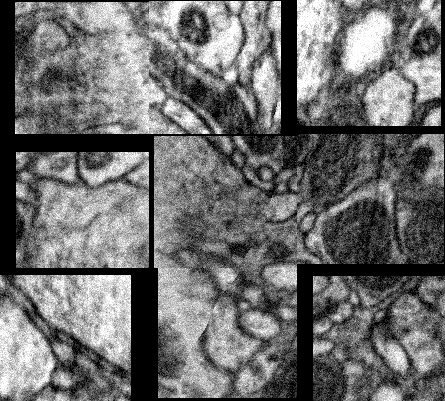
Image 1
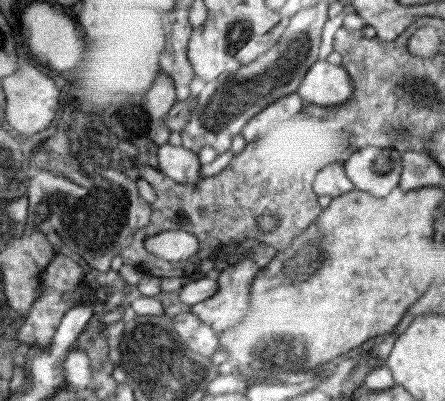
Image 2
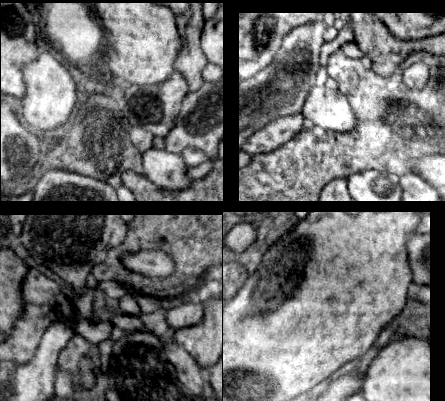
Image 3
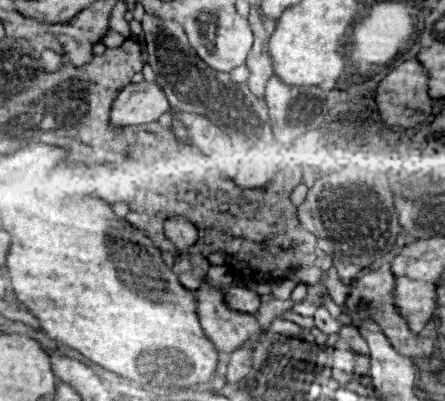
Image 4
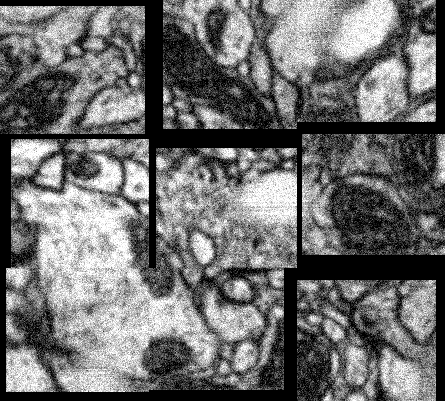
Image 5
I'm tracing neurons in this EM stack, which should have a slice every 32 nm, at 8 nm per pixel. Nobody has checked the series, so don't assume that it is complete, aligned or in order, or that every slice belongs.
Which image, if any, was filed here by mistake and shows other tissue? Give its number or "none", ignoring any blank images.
none

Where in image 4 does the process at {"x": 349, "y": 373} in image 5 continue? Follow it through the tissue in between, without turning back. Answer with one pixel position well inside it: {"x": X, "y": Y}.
{"x": 342, "y": 371}

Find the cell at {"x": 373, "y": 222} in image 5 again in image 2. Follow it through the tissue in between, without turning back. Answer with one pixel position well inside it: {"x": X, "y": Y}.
{"x": 96, "y": 207}

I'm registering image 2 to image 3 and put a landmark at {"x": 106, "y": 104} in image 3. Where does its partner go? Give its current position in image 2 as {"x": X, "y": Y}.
{"x": 92, "y": 115}

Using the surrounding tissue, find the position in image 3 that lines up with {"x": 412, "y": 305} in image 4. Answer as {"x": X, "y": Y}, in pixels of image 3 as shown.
{"x": 10, "y": 312}

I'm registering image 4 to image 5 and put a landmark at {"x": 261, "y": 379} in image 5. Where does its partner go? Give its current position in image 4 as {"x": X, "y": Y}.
{"x": 249, "y": 395}

